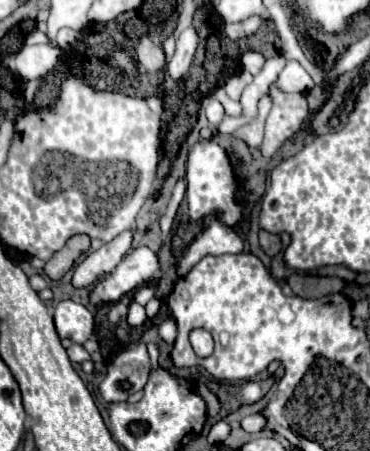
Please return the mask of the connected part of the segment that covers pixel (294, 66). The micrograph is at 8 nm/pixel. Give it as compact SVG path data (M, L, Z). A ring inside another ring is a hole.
M287 62L287 66L281 70L275 86L281 88L283 92L307 92L315 84L299 62Z

